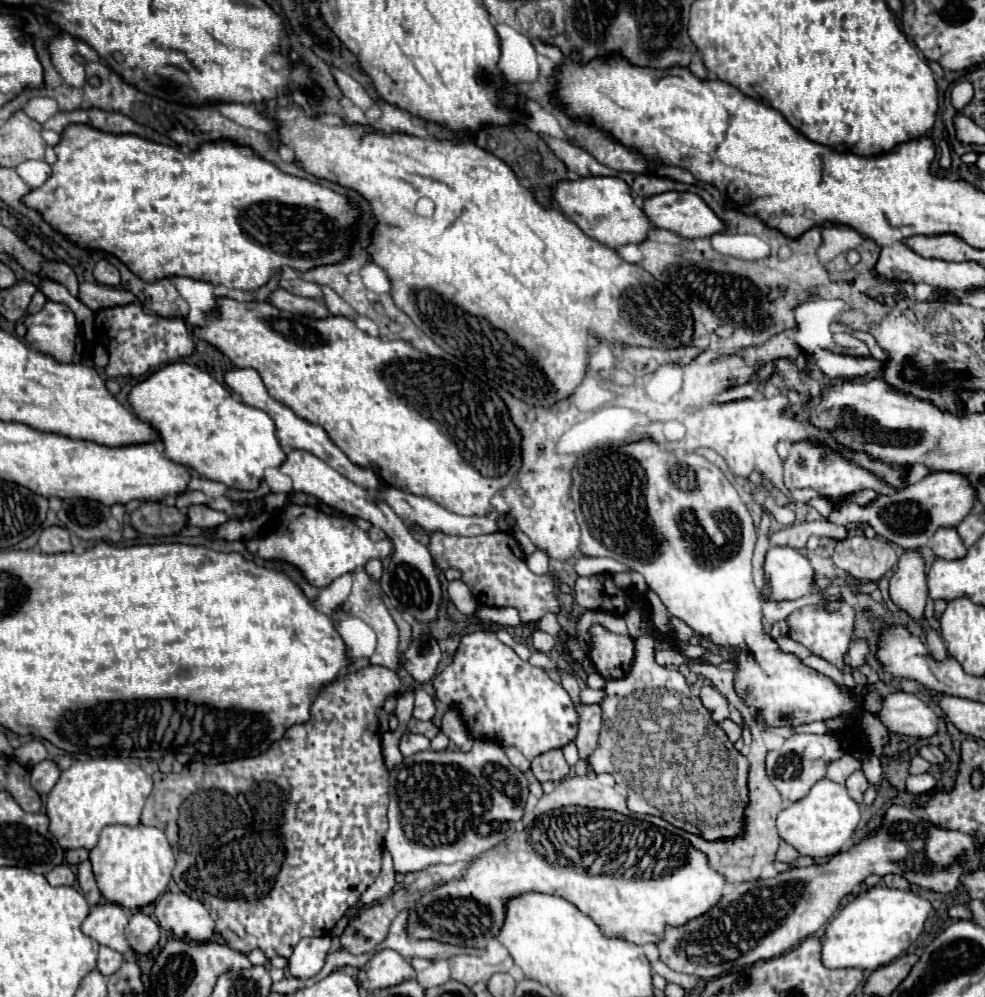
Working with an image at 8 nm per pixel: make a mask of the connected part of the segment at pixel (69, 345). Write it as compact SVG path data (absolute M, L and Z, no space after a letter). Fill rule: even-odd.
M48 300L38 314L26 316L24 326L26 342L34 350L56 358L56 362L78 360L78 322L66 304Z

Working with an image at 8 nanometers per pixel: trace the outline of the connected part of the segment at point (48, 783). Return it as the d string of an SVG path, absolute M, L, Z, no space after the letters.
M44 760L32 768L30 784L40 796L46 796L52 790L52 786L58 782L58 778L60 778L58 766L52 760Z

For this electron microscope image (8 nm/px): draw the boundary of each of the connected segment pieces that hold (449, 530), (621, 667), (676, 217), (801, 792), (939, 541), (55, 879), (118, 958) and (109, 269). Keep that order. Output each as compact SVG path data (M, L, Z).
M382 486L382 490L376 496L378 496L378 500L386 500L388 506L400 518L404 518L408 524L416 524L416 526L424 528L426 532L436 532L438 530L438 532L444 532L444 534L450 534L450 536L480 536L480 534L498 532L500 522L506 522L512 530L516 528L516 520L510 512L502 514L502 518L496 518L494 514L488 514L488 516L460 516L460 514L454 514L454 512L448 512L446 508L442 508L440 504L436 504L430 498L416 496L416 494L410 494L410 492L402 492L402 490L396 490L392 486Z
M594 624L590 630L590 646L588 648L588 660L596 666L596 672L606 678L606 680L612 680L612 678L624 678L628 676L630 672L630 666L632 666L632 660L634 660L634 640L630 636L622 636L622 634L614 634L610 632L608 628L600 626L600 624Z
M664 192L652 198L644 200L644 212L650 218L650 222L656 228L664 228L664 230L672 230L684 238L710 238L712 234L724 232L726 224L712 212L712 208L698 196L698 194L690 194L690 192Z
M794 734L784 740L782 748L768 752L766 756L766 774L782 794L786 802L796 802L804 798L810 788L826 776L826 766L844 756L844 748L840 740L832 734L816 736L816 734Z
M940 528L932 536L932 552L944 560L958 560L964 558L968 550L962 544L956 528Z
M60 864L60 866L56 866L56 870L46 874L46 880L52 886L72 886L76 880L76 874L72 872L72 868L68 864Z
M100 946L100 952L98 952L98 970L104 974L104 976L110 976L114 974L124 962L124 956L108 946Z
M102 258L94 264L94 278L96 278L96 282L106 284L106 286L118 286L120 284L120 272L106 258Z

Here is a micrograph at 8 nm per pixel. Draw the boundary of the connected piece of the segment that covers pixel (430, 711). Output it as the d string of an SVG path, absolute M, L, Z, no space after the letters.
M418 690L416 692L416 702L414 702L414 718L416 720L430 720L436 712L436 706L432 702L432 698L424 692L424 690Z

